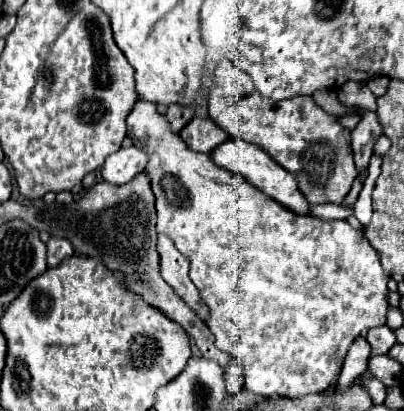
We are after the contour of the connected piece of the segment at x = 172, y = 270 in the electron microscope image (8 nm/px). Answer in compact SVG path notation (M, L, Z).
M157 236L157 254L161 254L161 276L163 280L197 312L199 318L207 318L209 310L199 296L199 290L189 278L189 260L179 254L169 236Z

